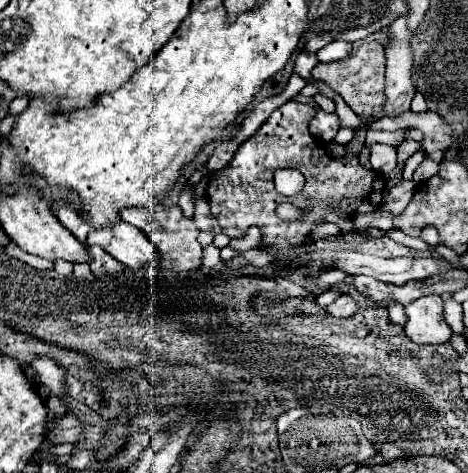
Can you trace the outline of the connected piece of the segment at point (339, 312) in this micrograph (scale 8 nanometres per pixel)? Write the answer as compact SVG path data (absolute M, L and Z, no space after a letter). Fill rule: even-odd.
M342 294L332 303L324 309L326 315L332 315L332 317L350 317L352 313L356 313L360 309L360 303L350 295Z

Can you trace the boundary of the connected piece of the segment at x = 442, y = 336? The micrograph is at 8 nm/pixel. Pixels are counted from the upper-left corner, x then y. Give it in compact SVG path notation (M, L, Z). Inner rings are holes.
M438 295L420 297L404 307L408 323L404 327L410 341L418 345L444 345L452 337L452 329L442 315L442 299Z

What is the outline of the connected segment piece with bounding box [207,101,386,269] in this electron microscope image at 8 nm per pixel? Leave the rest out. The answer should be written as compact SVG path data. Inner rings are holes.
M288 101L278 107L258 133L240 145L228 169L218 173L207 188L210 211L230 239L244 237L246 231L256 225L262 231L260 247L268 249L274 259L280 255L292 255L288 261L282 261L290 269L296 269L304 261L304 253L300 253L298 247L312 241L314 227L322 225L328 213L334 211L352 217L372 213L382 205L382 193L386 187L384 177L374 169L362 167L356 155L350 155L344 161L334 161L328 157L324 145L318 145L318 141L308 131L312 117L314 107L302 105L298 101ZM276 169L298 169L306 177L304 189L294 197L280 195L274 189ZM282 201L306 209L306 217L302 221L280 221L276 215L276 205Z

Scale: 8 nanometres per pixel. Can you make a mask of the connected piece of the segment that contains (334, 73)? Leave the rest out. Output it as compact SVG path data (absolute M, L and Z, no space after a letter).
M370 41L370 43L360 45L358 51L354 51L344 61L318 63L312 69L312 77L328 83L348 103L348 107L358 117L380 117L382 115L382 105L386 101L386 95L384 95L384 69L386 69L384 49L382 49L380 43Z

